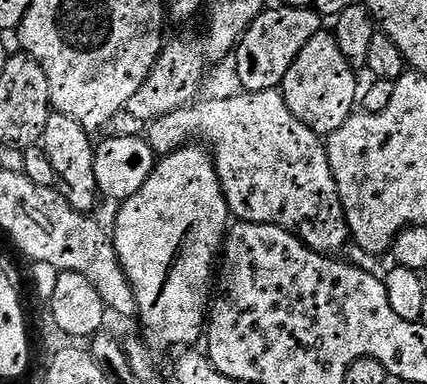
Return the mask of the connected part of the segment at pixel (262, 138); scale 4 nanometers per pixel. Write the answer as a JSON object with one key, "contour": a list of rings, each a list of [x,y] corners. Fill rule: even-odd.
{"contour":[[[278,90],[231,93],[225,98],[228,99],[207,99],[204,103],[195,101],[168,115],[165,119],[167,133],[175,139],[168,143],[166,150],[178,151],[188,141],[202,144],[213,160],[223,198],[227,201],[227,210],[234,218],[236,215],[236,220],[279,227],[320,255],[331,257],[339,253],[335,251],[349,243],[347,221],[343,218],[343,208],[337,202],[335,179],[331,176],[324,152],[320,144],[319,147],[315,144],[318,143],[316,136],[303,123],[295,120],[293,113],[289,113]]]}

